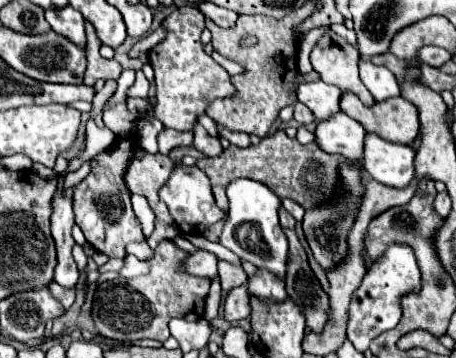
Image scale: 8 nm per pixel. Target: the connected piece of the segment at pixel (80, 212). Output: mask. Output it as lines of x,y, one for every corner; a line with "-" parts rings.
130,133
118,135
116,141
104,149
100,155
90,159
90,175
76,185
74,193
74,215
76,225
82,229
86,241
100,253
106,253
108,257
124,257
124,249
132,241
142,241
142,227
136,219
132,205
130,205
130,191
124,185
124,175
134,159
136,151
140,151
142,145
138,139

